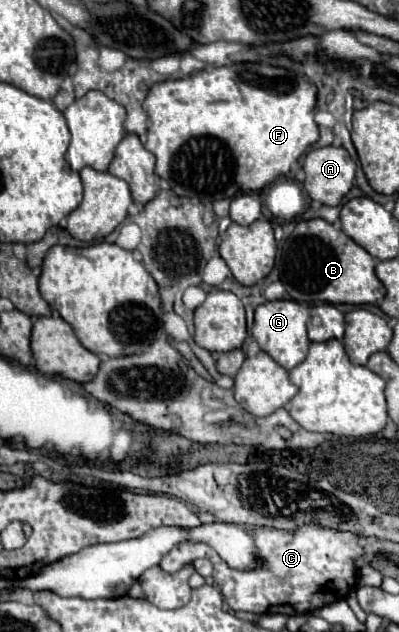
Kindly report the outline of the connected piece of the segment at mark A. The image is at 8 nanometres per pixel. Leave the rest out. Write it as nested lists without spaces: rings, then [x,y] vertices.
[[[335,145],[311,149],[305,157],[303,169],[307,173],[303,185],[309,193],[309,197],[323,205],[339,205],[355,181],[355,161],[349,157],[349,153],[343,147],[335,147]]]

